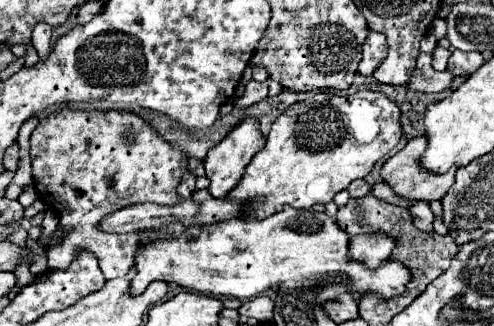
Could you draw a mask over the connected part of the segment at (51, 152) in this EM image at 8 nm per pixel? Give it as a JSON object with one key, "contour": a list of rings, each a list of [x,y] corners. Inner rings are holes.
{"contour":[[[63,108],[51,112],[33,130],[31,166],[39,198],[57,212],[59,226],[65,230],[61,244],[47,250],[49,268],[69,268],[77,252],[87,250],[97,256],[101,272],[111,280],[131,270],[143,231],[107,234],[97,228],[99,220],[139,202],[179,204],[181,198],[175,188],[187,170],[187,154],[171,148],[133,112]]]}

